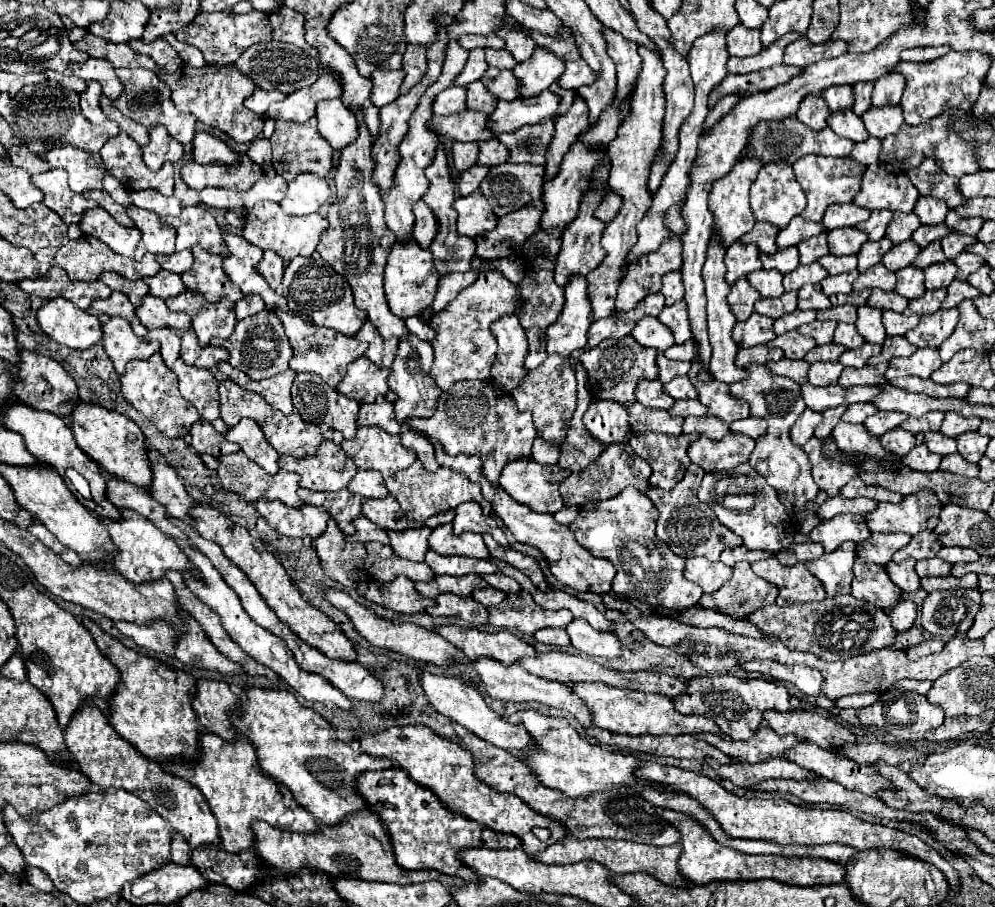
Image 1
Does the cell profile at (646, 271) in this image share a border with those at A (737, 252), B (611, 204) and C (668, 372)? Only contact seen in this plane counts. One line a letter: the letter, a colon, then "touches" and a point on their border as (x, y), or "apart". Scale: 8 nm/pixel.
A: apart
B: apart
C: apart

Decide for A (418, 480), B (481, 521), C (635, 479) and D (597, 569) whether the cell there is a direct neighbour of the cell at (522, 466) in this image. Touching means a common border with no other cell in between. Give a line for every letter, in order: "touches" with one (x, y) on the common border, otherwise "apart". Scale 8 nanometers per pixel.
A: apart
B: apart
C: touches (558, 488)
D: touches (522, 503)

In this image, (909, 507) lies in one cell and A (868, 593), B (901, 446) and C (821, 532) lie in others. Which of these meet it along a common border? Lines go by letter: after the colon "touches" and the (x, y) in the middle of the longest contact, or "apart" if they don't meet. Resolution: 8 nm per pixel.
A: apart
B: apart
C: touches (866, 525)

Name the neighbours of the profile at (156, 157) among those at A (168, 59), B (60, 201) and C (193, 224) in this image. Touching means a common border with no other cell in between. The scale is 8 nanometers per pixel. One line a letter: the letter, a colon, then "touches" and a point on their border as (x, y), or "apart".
A: apart
B: apart
C: apart

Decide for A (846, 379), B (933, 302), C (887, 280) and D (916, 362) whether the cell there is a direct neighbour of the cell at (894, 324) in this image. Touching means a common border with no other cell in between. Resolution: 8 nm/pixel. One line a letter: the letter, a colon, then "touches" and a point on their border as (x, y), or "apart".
A: apart
B: touches (911, 313)
C: apart
D: apart

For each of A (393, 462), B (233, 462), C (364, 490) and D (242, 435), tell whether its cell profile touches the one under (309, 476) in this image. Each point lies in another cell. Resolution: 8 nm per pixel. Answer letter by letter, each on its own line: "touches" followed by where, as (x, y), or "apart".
A: touches (349, 457)
B: touches (294, 473)
C: touches (353, 479)
D: touches (278, 462)

